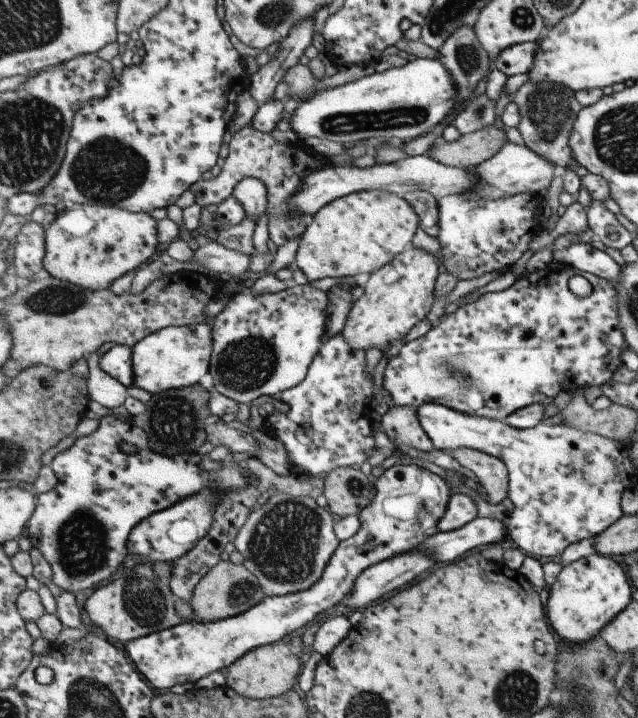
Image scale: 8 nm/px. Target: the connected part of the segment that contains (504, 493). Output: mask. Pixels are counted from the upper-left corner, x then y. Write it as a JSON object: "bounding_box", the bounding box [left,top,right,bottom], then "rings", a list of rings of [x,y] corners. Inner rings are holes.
{"bounding_box":[449,447,509,504],"rings":[[[460,447],[449,452],[465,472],[477,476],[480,485],[488,493],[491,504],[500,504],[509,497],[509,470],[503,460],[473,448]]]}

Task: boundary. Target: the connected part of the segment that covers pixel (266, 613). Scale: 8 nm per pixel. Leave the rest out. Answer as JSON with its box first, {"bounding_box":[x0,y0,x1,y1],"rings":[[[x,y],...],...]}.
{"bounding_box":[125,464,452,690],"rings":[[[392,464],[379,478],[375,484],[375,497],[369,507],[363,508],[358,515],[360,520],[360,530],[356,536],[348,540],[341,541],[340,547],[337,548],[331,563],[326,568],[320,582],[313,588],[297,594],[287,594],[287,596],[266,597],[261,604],[252,610],[239,616],[229,619],[202,622],[194,618],[190,622],[181,622],[177,626],[167,628],[166,630],[145,636],[132,643],[125,644],[126,652],[131,657],[132,662],[137,669],[157,690],[169,690],[176,684],[191,683],[194,685],[205,676],[212,675],[213,672],[223,671],[232,667],[245,656],[247,652],[252,652],[255,648],[266,646],[267,644],[276,644],[277,642],[287,641],[290,639],[291,632],[304,628],[309,624],[317,614],[343,604],[348,599],[349,594],[356,587],[357,580],[370,567],[375,564],[393,559],[398,555],[403,555],[423,544],[429,536],[435,536],[440,532],[440,521],[448,512],[448,505],[452,499],[449,485],[441,476],[425,470],[418,464]]]}

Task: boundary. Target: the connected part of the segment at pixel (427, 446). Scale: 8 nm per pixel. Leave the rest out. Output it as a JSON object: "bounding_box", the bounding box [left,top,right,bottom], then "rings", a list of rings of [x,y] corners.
{"bounding_box":[381,406,436,452],"rings":[[[393,406],[382,416],[381,429],[395,446],[406,446],[433,452],[436,446],[421,426],[417,408]]]}

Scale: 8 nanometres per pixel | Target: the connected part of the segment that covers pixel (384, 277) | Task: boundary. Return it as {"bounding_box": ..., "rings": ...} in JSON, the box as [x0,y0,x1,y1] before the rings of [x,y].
{"bounding_box":[343,246,440,350],"rings":[[[409,246],[384,268],[373,272],[364,286],[364,295],[349,312],[343,336],[361,350],[387,350],[393,342],[405,342],[423,318],[428,319],[436,303],[436,284],[440,279],[438,260],[434,254]]]}

